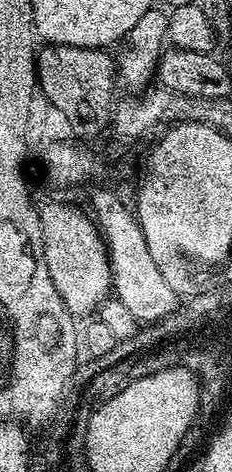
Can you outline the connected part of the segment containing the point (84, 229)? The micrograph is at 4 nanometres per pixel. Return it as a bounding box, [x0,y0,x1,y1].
[40,204,111,318]

